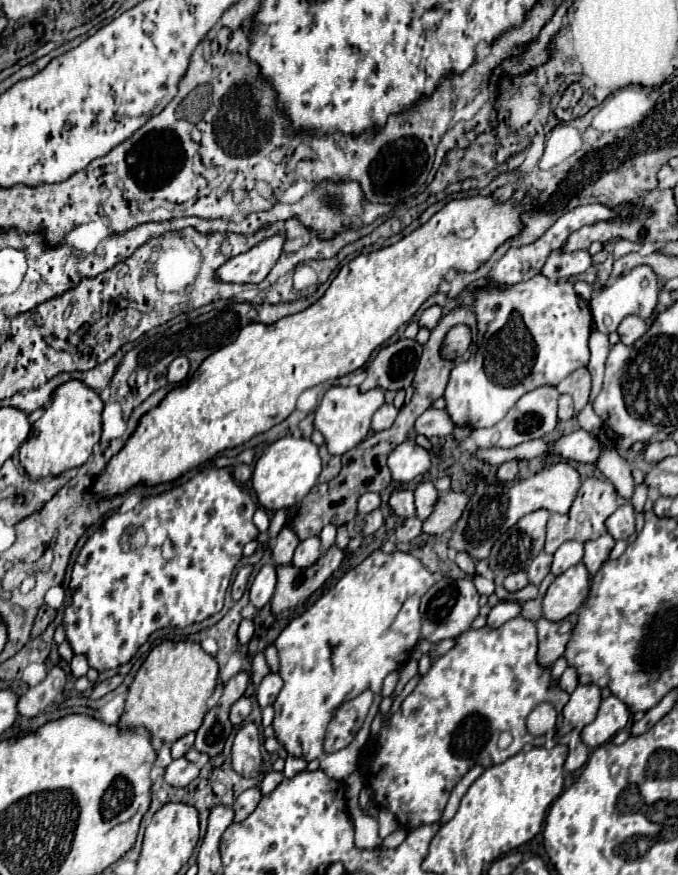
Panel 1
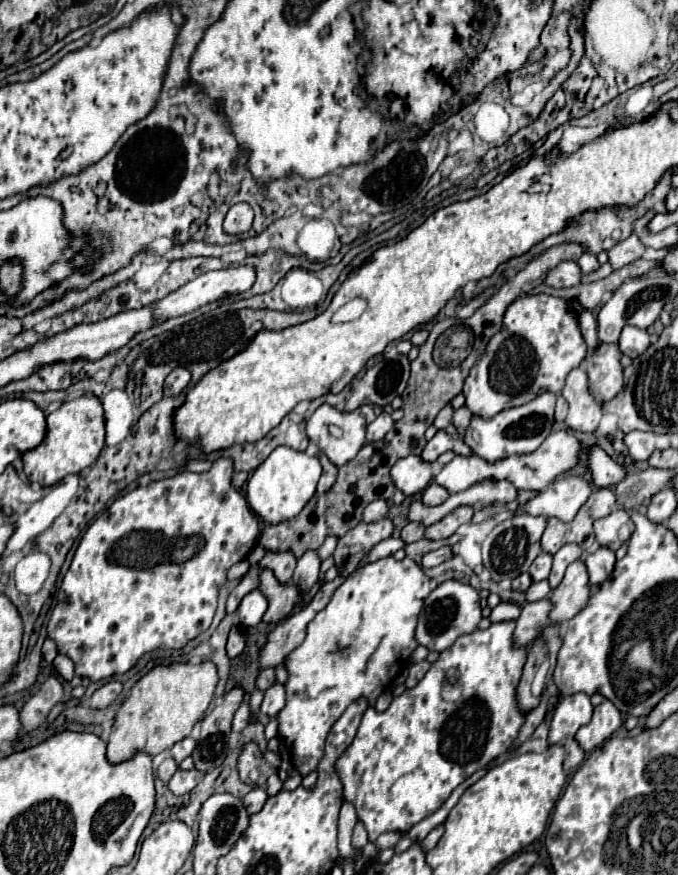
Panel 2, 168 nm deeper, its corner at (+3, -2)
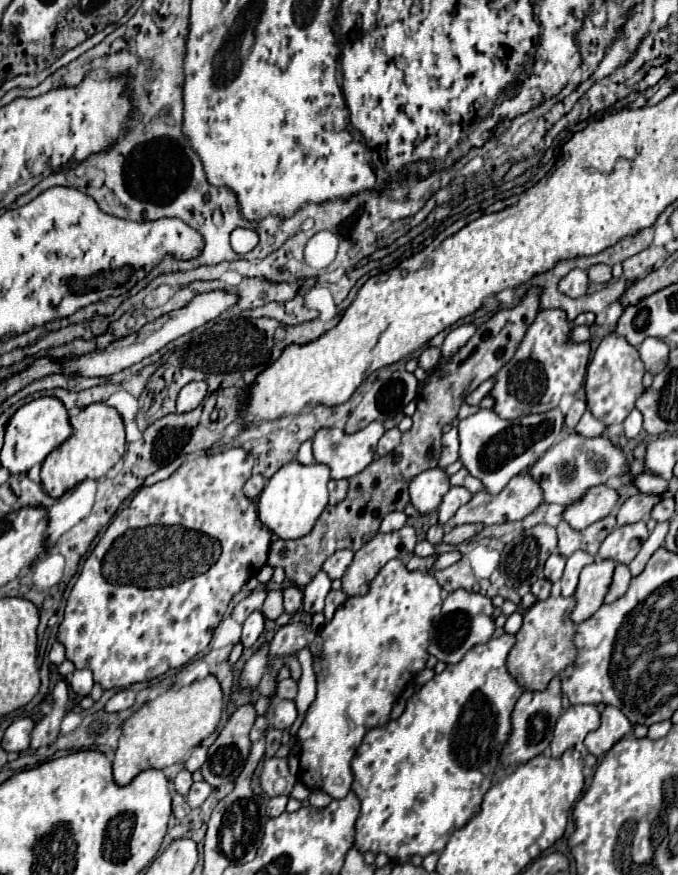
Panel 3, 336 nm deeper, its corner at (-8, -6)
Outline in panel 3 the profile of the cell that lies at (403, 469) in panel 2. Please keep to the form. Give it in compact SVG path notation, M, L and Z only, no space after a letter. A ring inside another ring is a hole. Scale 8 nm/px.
M434 467L428 471L422 471L420 475L416 475L410 483L410 501L412 505L422 513L430 513L434 511L440 501L442 495L450 489L450 481L448 475L444 473L444 469Z

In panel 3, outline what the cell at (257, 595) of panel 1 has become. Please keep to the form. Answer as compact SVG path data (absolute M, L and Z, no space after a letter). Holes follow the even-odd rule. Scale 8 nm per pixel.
M254 611L246 621L244 621L244 631L242 631L242 645L244 647L250 647L250 645L254 645L254 641L262 635L262 631L264 631L264 615L262 615L262 611Z

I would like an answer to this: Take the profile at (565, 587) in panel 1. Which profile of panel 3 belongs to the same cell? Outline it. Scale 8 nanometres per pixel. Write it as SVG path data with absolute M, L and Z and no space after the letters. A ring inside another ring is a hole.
M604 559L602 563L592 563L582 569L578 589L574 593L576 607L572 611L572 621L582 623L592 617L598 607L604 603L604 595L612 583L616 563L612 559Z

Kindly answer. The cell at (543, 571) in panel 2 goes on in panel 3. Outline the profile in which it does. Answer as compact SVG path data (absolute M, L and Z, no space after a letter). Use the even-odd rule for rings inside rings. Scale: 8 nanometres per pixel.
M552 553L546 561L546 567L544 567L544 577L548 581L560 581L562 573L564 573L564 565L566 565L566 557L558 555L558 553Z

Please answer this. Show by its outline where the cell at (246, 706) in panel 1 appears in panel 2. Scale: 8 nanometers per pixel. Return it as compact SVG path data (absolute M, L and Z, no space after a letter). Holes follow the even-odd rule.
M241 703L241 707L237 709L235 717L233 717L233 731L235 733L241 733L249 723L249 705L247 703Z

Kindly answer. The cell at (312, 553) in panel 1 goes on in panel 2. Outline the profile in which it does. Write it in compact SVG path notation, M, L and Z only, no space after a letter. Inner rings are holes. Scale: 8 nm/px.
M307 551L297 561L297 567L295 567L295 573L293 573L293 581L291 583L301 593L307 593L319 581L319 567L321 567L321 559L317 557L317 553L315 551Z

